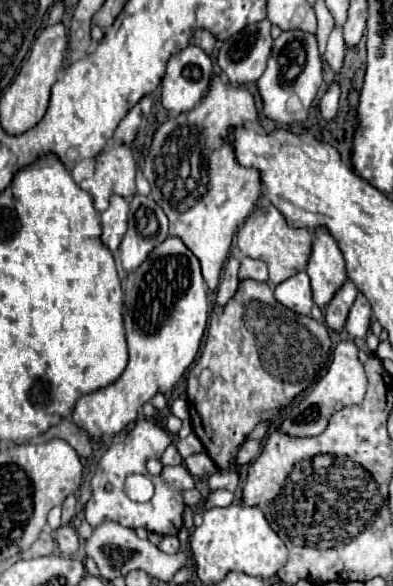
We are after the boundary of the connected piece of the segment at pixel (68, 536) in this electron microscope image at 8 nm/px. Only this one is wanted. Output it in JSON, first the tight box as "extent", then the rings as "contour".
{"extent":[56,525,80,557],"contour":[[[64,525],[56,531],[56,543],[60,553],[66,557],[76,557],[80,551],[80,537],[72,525]]]}

